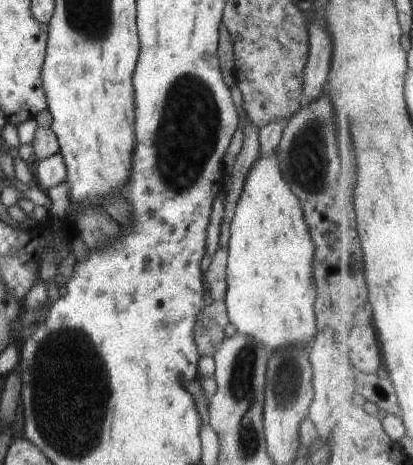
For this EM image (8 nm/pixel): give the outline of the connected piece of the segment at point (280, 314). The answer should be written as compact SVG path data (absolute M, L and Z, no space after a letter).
M276 151L256 160L252 170L248 172L230 223L227 249L227 286L224 302L229 323L234 325L236 332L264 346L269 355L278 350L288 350L288 346L310 345L317 333L314 312L316 285L312 274L314 242L304 222L300 202L296 195L292 194L288 182L280 172Z

